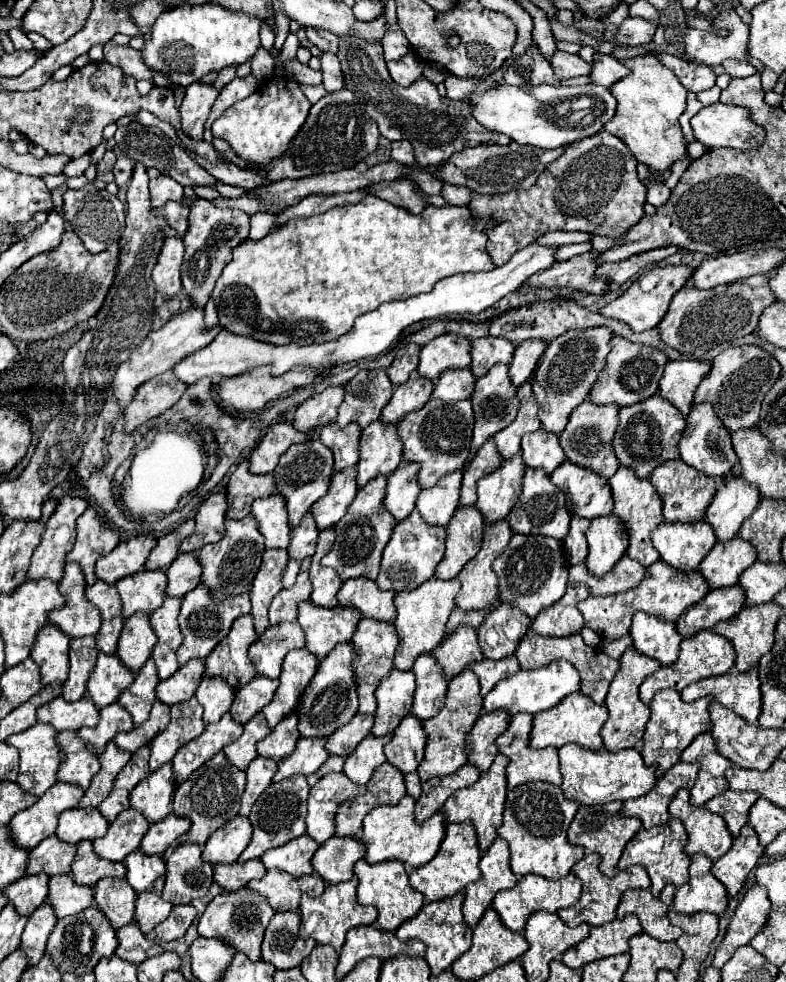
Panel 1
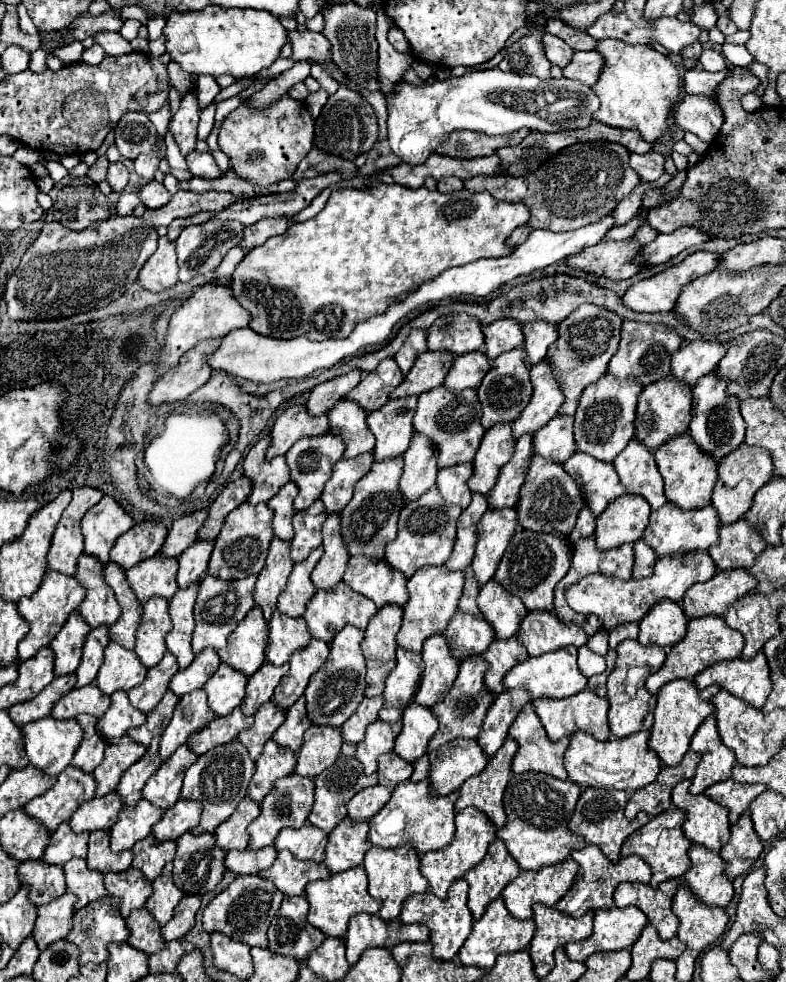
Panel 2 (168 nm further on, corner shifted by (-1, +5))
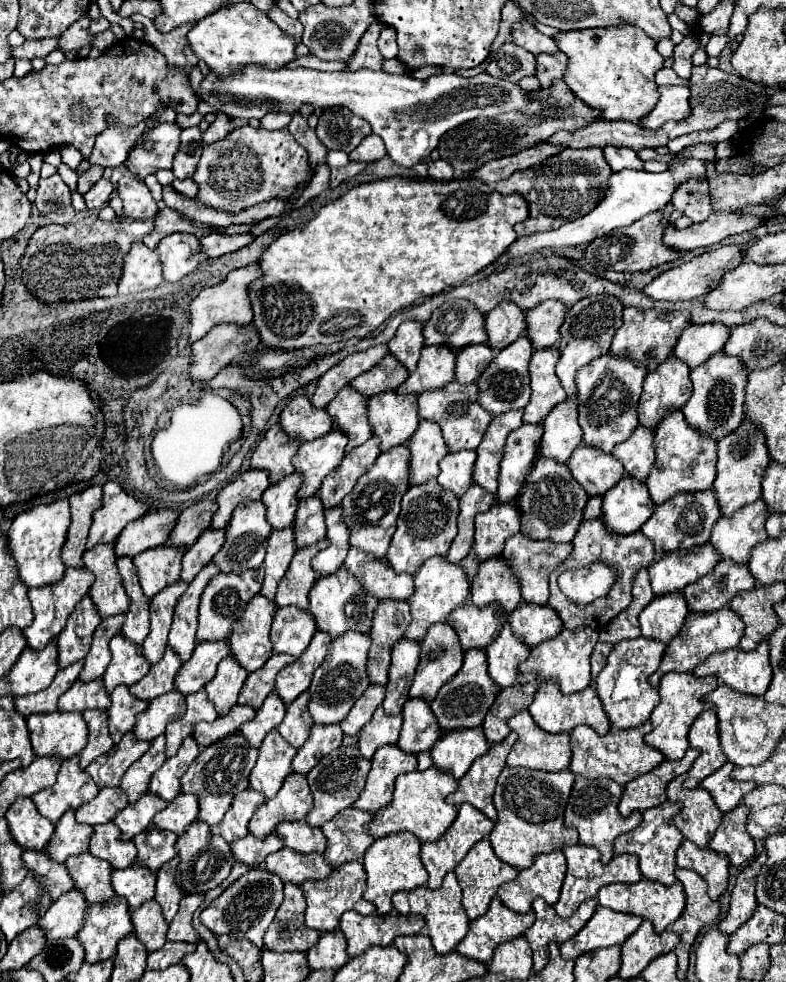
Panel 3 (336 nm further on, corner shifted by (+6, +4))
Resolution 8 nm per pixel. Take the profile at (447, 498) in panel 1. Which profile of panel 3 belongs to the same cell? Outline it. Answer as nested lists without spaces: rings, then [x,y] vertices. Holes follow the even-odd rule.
[[[459,450],[459,454],[447,454],[439,462],[441,472],[437,476],[437,482],[441,484],[441,488],[451,490],[455,496],[463,496],[471,486],[475,458],[475,450]]]

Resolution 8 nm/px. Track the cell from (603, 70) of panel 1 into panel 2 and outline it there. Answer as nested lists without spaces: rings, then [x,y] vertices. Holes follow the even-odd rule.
[[[574,51],[572,61],[562,69],[566,79],[580,81],[584,85],[594,85],[602,69],[602,55],[596,51]]]

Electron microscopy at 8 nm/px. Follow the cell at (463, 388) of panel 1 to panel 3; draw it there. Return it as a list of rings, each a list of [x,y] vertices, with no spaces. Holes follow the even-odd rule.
[[[487,344],[465,346],[457,352],[455,364],[455,380],[459,384],[471,384],[479,378],[479,374],[487,368],[493,358],[493,350]]]

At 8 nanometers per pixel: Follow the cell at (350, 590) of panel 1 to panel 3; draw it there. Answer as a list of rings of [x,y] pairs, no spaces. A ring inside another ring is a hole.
[[[349,548],[345,568],[377,600],[407,600],[413,594],[413,576],[397,574],[385,558],[373,558],[361,550]]]

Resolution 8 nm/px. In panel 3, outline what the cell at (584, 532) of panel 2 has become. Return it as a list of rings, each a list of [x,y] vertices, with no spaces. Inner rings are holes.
[[[589,498],[585,510],[583,510],[583,520],[595,520],[601,516],[601,498]]]

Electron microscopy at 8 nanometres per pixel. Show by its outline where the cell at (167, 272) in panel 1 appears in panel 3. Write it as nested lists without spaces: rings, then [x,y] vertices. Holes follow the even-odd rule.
[[[135,242],[123,262],[123,276],[119,280],[119,294],[135,294],[135,292],[143,292],[143,290],[153,290],[161,282],[163,282],[163,268],[161,268],[159,256],[155,254],[155,250],[149,250],[143,242]]]

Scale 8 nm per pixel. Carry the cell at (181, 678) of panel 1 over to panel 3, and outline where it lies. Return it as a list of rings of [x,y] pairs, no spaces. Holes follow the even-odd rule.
[[[227,640],[197,644],[189,662],[185,662],[175,676],[175,690],[181,692],[183,696],[199,692],[209,680],[213,680],[217,664],[223,658],[227,658],[227,654],[229,654]]]

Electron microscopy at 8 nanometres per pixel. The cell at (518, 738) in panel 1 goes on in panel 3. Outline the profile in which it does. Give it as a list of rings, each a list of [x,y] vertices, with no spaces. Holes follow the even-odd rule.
[[[523,710],[519,714],[515,714],[509,720],[509,728],[513,732],[517,732],[517,742],[513,744],[509,756],[507,756],[507,766],[525,766],[525,768],[533,768],[533,770],[543,770],[543,772],[563,772],[569,768],[569,760],[571,760],[571,742],[569,742],[569,734],[561,732],[561,734],[549,734],[545,730],[541,730],[533,716],[529,714],[529,710]]]

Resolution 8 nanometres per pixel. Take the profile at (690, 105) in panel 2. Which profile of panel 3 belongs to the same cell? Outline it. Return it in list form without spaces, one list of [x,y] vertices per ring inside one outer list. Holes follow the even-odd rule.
[[[659,86],[661,98],[657,106],[639,122],[639,126],[645,128],[659,128],[669,120],[683,120],[691,112],[689,106],[689,88],[685,86]]]

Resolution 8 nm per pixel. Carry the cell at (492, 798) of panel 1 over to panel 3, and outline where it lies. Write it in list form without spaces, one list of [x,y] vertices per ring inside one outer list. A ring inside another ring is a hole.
[[[511,732],[503,742],[493,744],[483,758],[477,758],[469,772],[459,780],[459,788],[451,796],[447,796],[447,802],[451,802],[453,806],[461,806],[467,802],[495,822],[497,812],[493,806],[493,790],[501,770],[505,768],[505,758],[513,748],[515,740],[517,734]]]

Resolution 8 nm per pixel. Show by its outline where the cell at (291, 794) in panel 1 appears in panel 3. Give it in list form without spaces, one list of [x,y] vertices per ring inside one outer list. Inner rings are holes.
[[[289,774],[275,798],[265,800],[249,822],[249,832],[255,838],[267,838],[279,822],[305,820],[313,806],[311,790],[303,774]]]

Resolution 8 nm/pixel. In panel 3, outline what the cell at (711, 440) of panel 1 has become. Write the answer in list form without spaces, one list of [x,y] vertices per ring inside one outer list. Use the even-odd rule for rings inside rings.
[[[717,352],[705,364],[697,366],[691,372],[693,394],[687,400],[687,404],[681,408],[687,424],[693,430],[697,430],[699,434],[713,438],[713,440],[721,440],[727,434],[735,432],[735,428],[739,428],[739,424],[743,420],[745,380],[747,380],[747,370],[743,368],[741,360],[725,356],[723,352]]]

